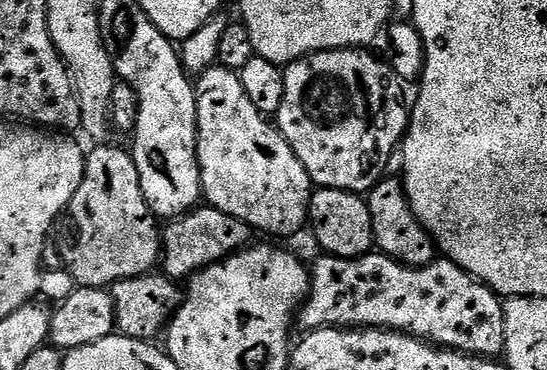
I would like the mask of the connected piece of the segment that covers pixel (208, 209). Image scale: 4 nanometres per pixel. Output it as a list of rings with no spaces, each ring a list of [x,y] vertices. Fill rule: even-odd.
[[[211,205],[197,206],[165,226],[160,258],[161,272],[175,283],[181,282],[180,279],[187,280],[199,270],[222,261],[225,256],[247,248],[253,242],[252,236],[253,229],[243,220],[236,219],[235,216]]]

